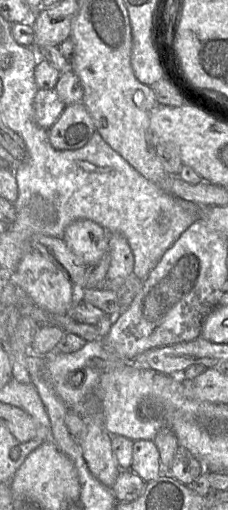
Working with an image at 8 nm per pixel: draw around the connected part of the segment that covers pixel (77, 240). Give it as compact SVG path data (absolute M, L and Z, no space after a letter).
M86 219L72 222L62 239L74 255L85 265L97 263L108 249L109 233L99 224Z

